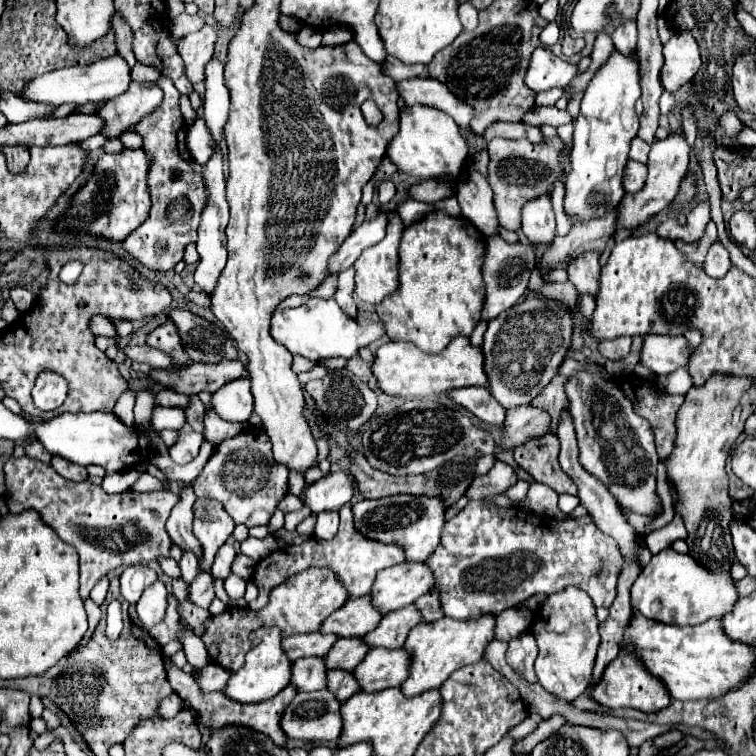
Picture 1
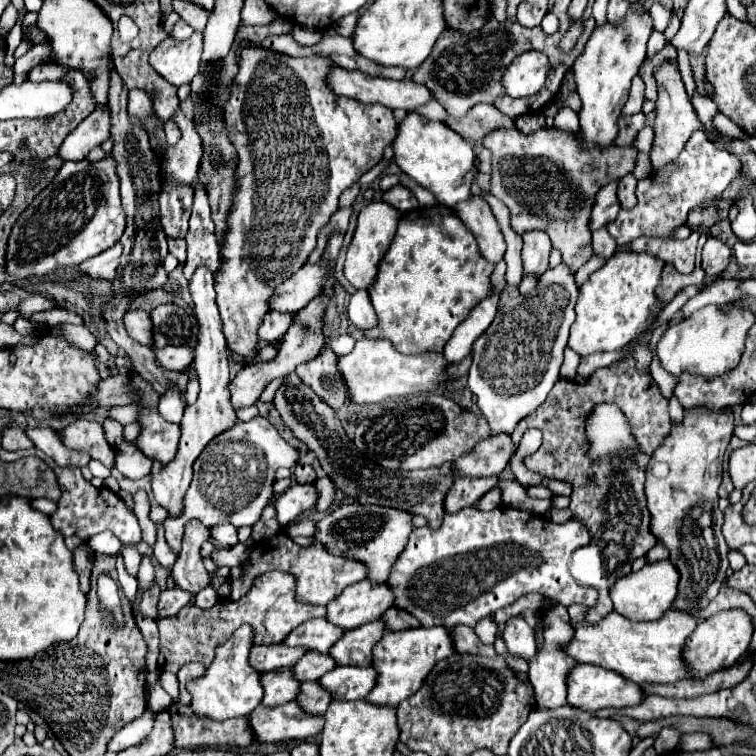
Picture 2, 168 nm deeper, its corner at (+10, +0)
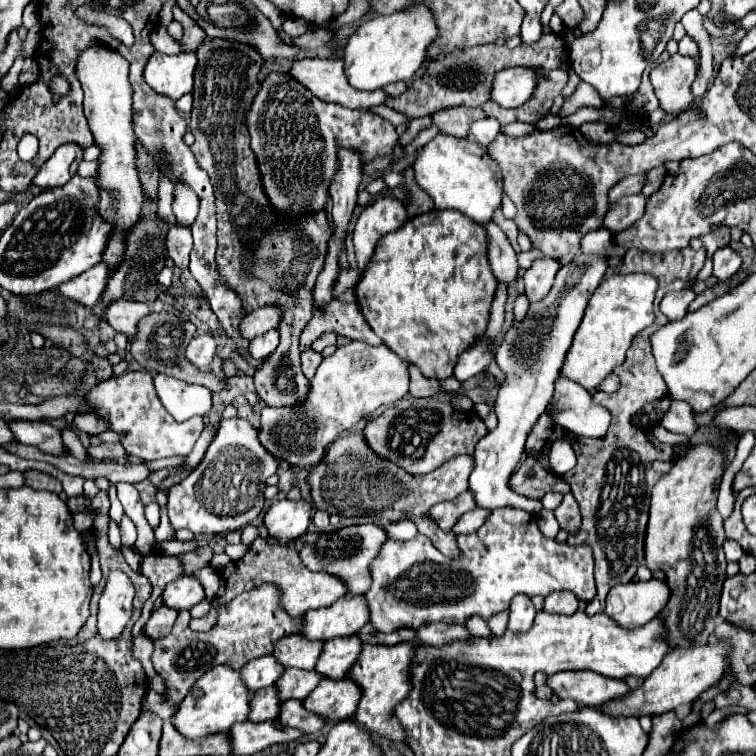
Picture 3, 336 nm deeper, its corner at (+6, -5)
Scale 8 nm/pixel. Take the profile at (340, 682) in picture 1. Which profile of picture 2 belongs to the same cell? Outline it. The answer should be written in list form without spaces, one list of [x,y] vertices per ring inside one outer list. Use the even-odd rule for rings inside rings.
[[[302,682],[296,702],[304,708],[304,712],[312,712],[312,716],[322,716],[330,704],[332,696],[320,688],[318,682]]]

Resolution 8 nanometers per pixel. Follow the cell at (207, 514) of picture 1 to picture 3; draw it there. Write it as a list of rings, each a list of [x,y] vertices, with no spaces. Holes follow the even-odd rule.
[[[188,573],[168,583],[164,591],[164,605],[176,607],[176,609],[190,609],[202,599],[206,599],[202,583],[194,575],[188,575]]]

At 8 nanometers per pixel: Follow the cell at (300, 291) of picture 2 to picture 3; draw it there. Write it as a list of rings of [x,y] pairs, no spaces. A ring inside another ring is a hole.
[[[264,305],[252,313],[248,313],[244,317],[244,321],[240,323],[240,333],[242,337],[246,337],[248,341],[252,341],[258,335],[264,335],[270,329],[278,329],[280,319],[282,317],[282,309],[280,305]]]

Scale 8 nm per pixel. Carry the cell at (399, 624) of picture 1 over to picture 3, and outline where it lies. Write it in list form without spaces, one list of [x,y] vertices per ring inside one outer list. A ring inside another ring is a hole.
[[[336,637],[324,643],[324,653],[316,665],[316,671],[328,679],[344,679],[352,665],[358,661],[362,651],[362,641],[354,637]]]

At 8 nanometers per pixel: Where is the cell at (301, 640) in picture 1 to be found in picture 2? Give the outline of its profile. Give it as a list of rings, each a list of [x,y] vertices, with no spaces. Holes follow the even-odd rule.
[[[262,644],[252,646],[250,664],[260,674],[264,674],[280,668],[292,668],[304,654],[306,654],[304,648],[288,648],[284,644]]]

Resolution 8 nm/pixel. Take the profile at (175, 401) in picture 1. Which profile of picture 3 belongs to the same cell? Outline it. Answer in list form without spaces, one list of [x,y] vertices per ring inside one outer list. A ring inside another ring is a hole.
[[[76,415],[74,427],[80,429],[80,431],[86,431],[86,433],[104,433],[104,431],[110,431],[110,425],[104,419],[96,417],[96,415]]]

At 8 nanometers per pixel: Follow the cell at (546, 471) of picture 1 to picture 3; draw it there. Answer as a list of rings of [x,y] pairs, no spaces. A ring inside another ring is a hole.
[[[524,459],[520,467],[510,477],[510,487],[526,497],[540,499],[548,491],[558,491],[562,495],[570,493],[570,485],[554,477],[552,473],[544,473],[534,459]]]

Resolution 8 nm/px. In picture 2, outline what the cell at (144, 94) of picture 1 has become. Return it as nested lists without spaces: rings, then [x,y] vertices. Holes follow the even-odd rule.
[[[98,106],[88,120],[84,120],[76,130],[72,130],[60,144],[56,156],[62,160],[84,160],[86,154],[110,138],[110,110],[108,106]]]

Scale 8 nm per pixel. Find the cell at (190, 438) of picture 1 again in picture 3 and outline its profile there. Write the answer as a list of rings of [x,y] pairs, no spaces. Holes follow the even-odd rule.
[[[144,369],[128,371],[118,377],[104,379],[92,391],[88,391],[84,397],[96,409],[98,417],[106,419],[114,431],[124,433],[122,445],[124,445],[126,453],[142,457],[144,461],[188,455],[192,451],[192,445],[196,443],[196,437],[200,437],[200,433],[204,429],[204,419],[200,415],[192,417],[184,423],[174,421],[156,395],[152,375],[148,375],[148,371],[144,371]]]

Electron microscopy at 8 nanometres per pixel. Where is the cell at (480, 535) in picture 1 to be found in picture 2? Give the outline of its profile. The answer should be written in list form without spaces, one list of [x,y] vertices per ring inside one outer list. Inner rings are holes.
[[[468,506],[456,514],[446,514],[440,530],[414,528],[408,538],[408,548],[392,566],[392,572],[386,580],[388,588],[396,594],[394,606],[406,610],[416,616],[424,628],[432,626],[476,626],[478,620],[490,616],[492,612],[516,602],[520,596],[538,592],[542,596],[554,598],[564,606],[584,604],[594,606],[598,592],[590,586],[580,586],[570,576],[570,556],[576,548],[582,548],[590,542],[588,530],[578,520],[568,520],[566,524],[554,524],[536,516],[532,512],[524,512],[510,506],[498,506],[490,512],[482,512],[476,506]]]

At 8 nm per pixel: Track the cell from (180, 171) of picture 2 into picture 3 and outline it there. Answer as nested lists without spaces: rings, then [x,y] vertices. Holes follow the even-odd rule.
[[[176,181],[174,183],[174,203],[172,203],[172,211],[176,215],[178,221],[182,221],[182,225],[192,225],[196,215],[198,215],[198,197],[196,193],[190,189],[190,185]]]

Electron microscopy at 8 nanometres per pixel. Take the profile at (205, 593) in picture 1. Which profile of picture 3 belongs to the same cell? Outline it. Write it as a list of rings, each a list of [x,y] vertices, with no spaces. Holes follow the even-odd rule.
[[[166,605],[154,609],[152,617],[146,623],[146,635],[152,637],[152,639],[166,637],[172,631],[176,617],[178,617],[178,609],[172,609],[172,607],[166,607]]]

